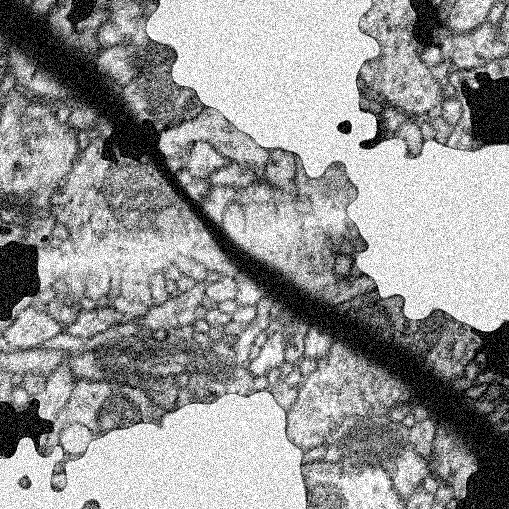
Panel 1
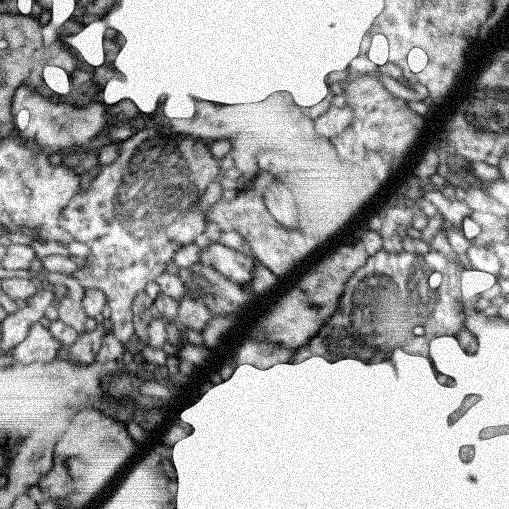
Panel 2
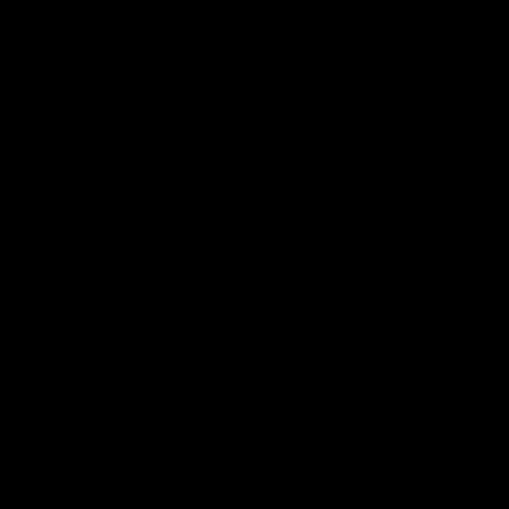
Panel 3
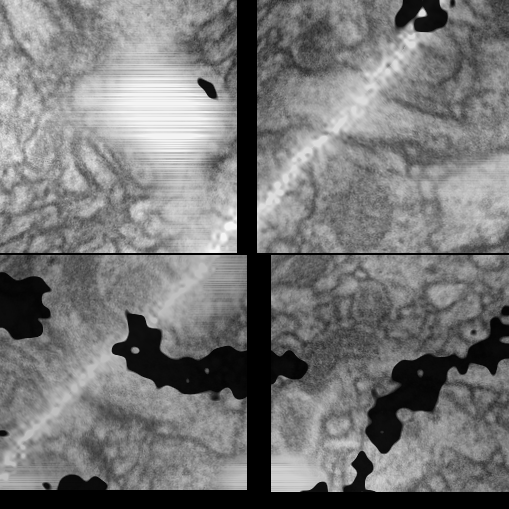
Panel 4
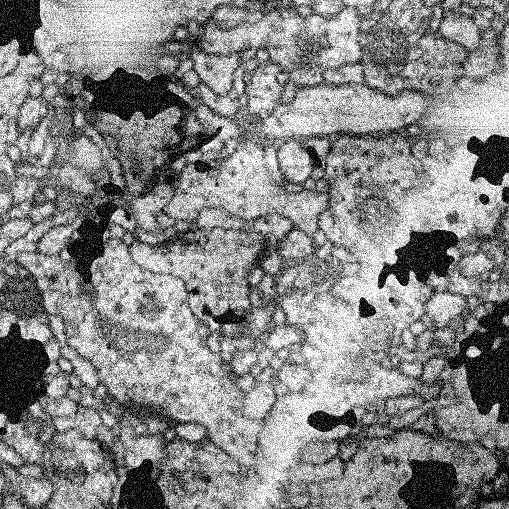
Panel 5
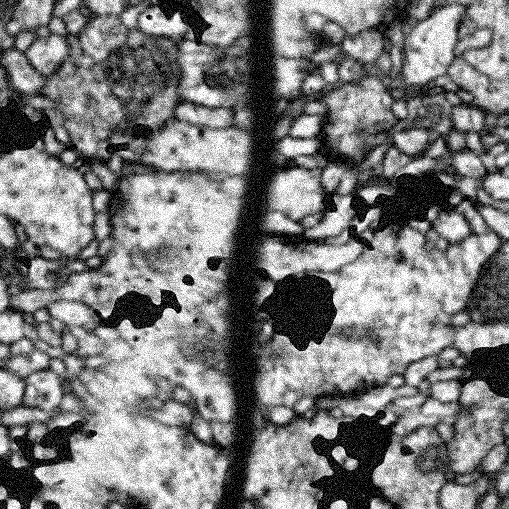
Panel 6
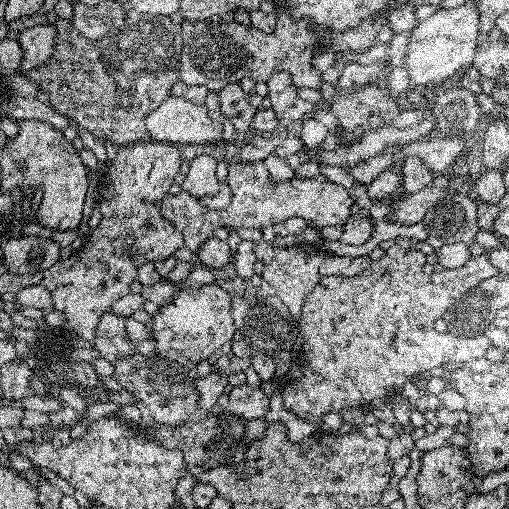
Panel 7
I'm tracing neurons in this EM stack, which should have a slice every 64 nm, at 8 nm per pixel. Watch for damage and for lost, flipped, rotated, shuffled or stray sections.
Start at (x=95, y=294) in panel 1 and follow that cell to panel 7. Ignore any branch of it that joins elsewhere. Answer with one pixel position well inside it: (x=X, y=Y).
(x=30, y=297)

